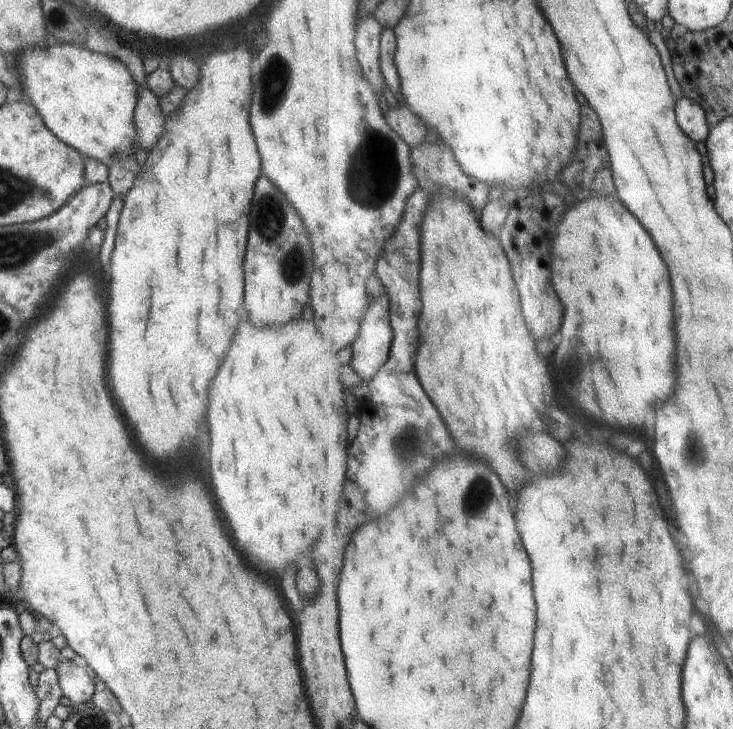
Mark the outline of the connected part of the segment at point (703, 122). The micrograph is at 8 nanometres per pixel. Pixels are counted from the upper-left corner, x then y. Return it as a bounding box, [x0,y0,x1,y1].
[678,98,711,142]

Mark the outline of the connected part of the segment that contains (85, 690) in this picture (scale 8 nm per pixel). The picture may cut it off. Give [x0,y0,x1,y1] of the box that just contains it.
[55,656,94,706]

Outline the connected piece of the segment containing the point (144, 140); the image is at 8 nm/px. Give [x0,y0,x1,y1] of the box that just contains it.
[134,85,164,152]

